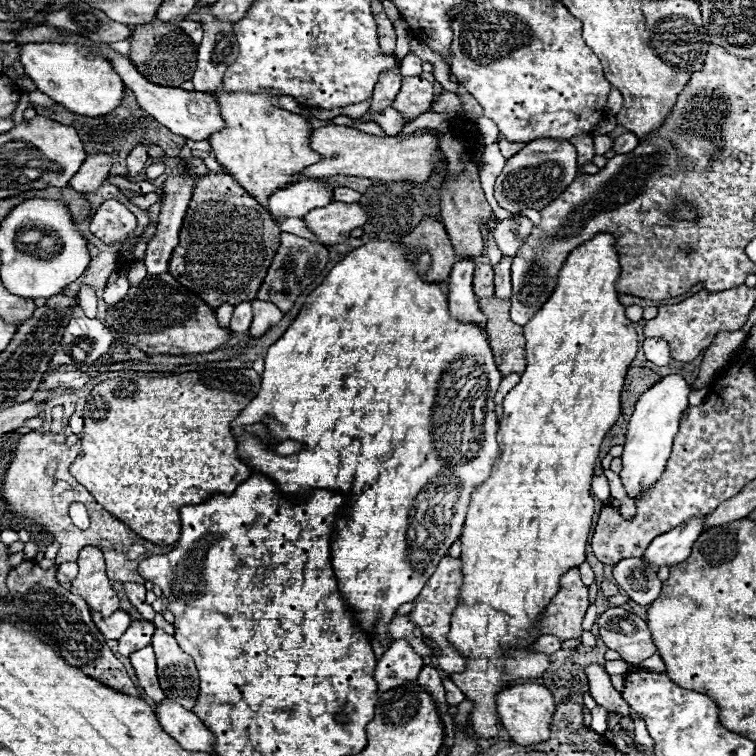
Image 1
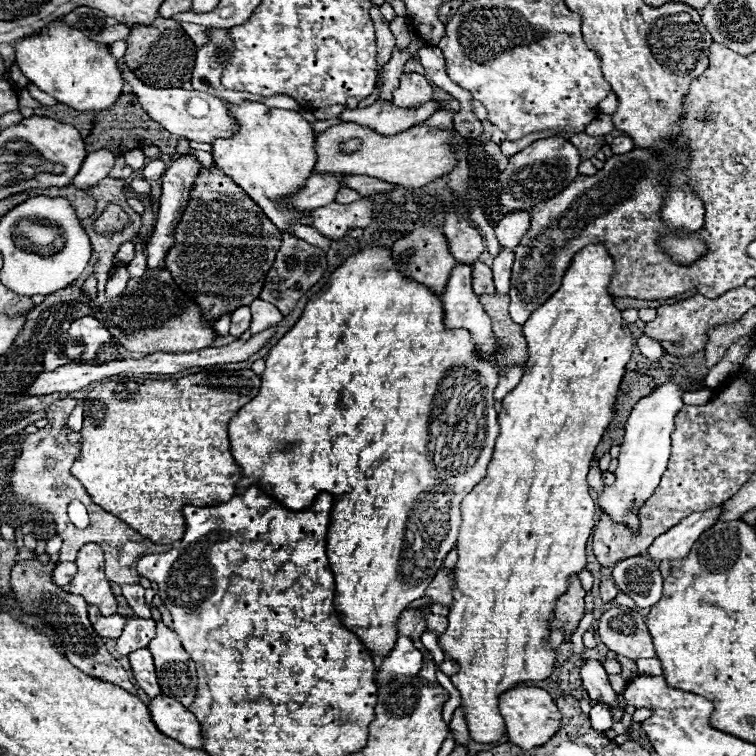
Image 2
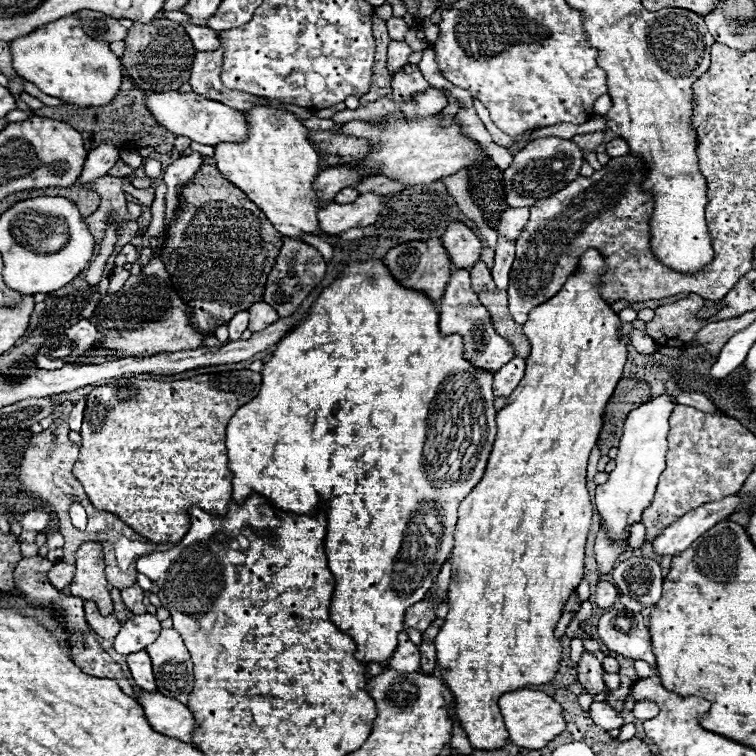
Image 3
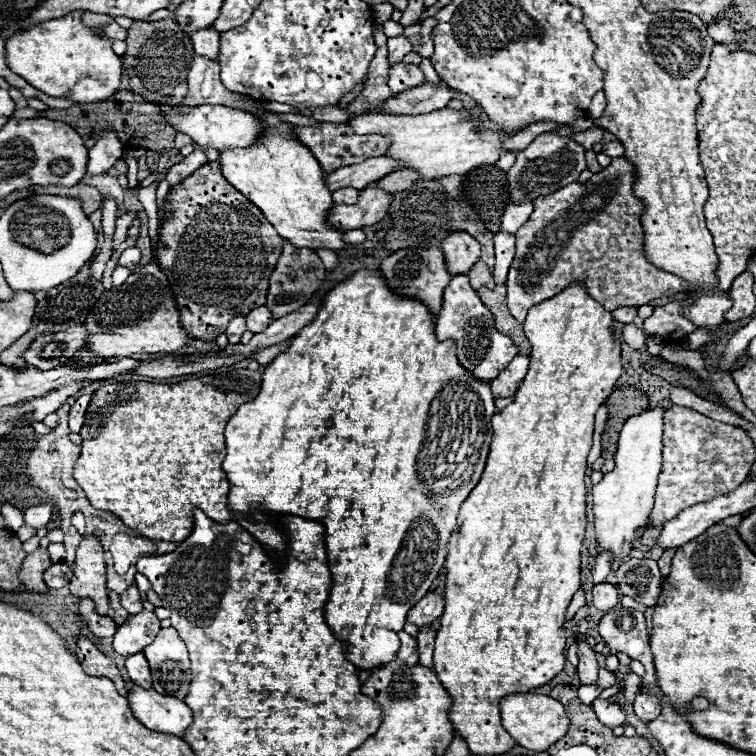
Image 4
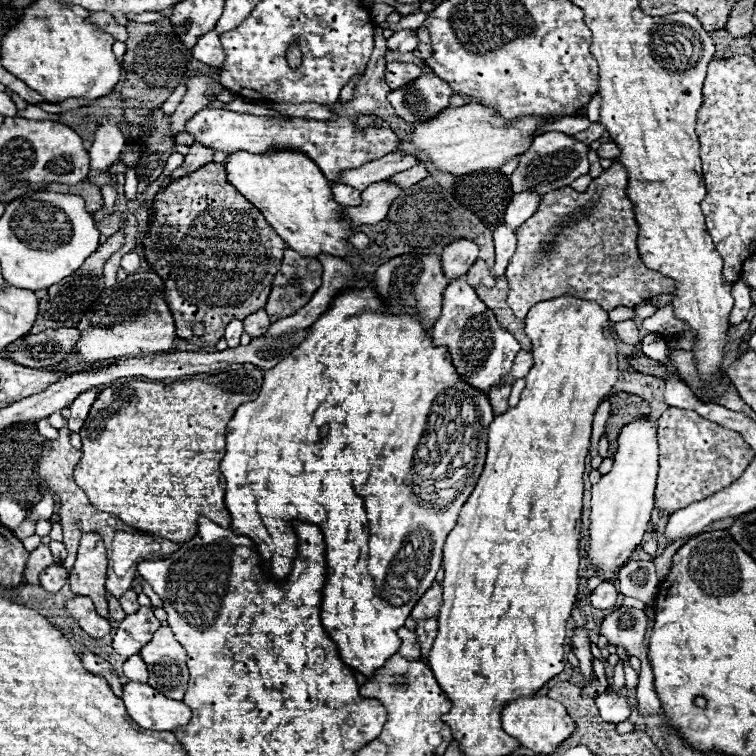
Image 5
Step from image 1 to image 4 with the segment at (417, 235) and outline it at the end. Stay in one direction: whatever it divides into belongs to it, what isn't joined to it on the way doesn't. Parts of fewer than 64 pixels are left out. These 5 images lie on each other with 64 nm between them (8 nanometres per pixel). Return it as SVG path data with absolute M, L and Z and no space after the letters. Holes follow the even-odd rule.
M438 246L396 250L388 258L382 260L380 270L382 270L382 276L386 278L386 282L388 282L388 286L392 290L396 290L402 296L410 296L410 298L416 298L416 300L424 302L430 308L432 314L440 312L442 292L448 286L448 282L452 280L452 274L448 274L444 254L442 254L442 250Z

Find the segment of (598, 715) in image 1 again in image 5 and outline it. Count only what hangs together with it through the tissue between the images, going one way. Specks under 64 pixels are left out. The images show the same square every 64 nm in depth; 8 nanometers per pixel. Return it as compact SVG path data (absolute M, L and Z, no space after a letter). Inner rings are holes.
M604 692L604 694L596 696L596 706L598 706L602 720L610 722L610 724L620 724L620 722L628 720L628 716L630 716L628 698L618 692L616 694Z

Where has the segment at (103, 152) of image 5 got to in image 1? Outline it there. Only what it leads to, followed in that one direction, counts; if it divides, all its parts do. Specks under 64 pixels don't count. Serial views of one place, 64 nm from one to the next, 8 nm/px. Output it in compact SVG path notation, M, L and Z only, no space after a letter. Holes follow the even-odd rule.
M104 154L98 156L88 156L84 160L84 164L80 166L80 170L74 174L74 178L70 180L70 188L74 188L80 194L92 194L96 192L102 182L108 178L110 172L110 164L112 160Z

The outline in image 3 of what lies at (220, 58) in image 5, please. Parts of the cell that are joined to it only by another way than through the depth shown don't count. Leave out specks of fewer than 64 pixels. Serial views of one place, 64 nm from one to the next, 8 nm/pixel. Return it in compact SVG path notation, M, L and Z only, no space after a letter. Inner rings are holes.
M186 24L184 26L188 36L192 38L196 50L214 50L218 46L218 34L208 28L208 26L194 26L194 24Z

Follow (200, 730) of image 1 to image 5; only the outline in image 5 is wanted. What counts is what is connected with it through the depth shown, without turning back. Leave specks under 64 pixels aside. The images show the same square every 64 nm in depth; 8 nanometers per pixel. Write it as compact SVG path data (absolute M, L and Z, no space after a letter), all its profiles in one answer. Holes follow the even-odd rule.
M126 682L122 700L132 720L146 730L172 732L186 726L192 718L192 710L184 702L164 698L152 686L142 682Z

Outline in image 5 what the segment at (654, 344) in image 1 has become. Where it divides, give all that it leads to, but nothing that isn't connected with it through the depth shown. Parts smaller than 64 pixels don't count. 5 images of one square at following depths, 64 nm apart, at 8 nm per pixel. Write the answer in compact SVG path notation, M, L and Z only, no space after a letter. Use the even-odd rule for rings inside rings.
M624 320L624 322L614 324L614 330L618 332L618 336L620 336L620 340L624 344L630 344L630 346L638 346L640 344L640 330L632 320Z

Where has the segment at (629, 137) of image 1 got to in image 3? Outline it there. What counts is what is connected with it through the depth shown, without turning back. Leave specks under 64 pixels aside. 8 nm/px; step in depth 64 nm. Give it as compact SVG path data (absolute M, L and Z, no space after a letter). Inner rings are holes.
M614 138L614 140L610 140L606 144L606 152L610 156L624 156L624 154L630 152L630 146L628 146L628 142L624 138Z

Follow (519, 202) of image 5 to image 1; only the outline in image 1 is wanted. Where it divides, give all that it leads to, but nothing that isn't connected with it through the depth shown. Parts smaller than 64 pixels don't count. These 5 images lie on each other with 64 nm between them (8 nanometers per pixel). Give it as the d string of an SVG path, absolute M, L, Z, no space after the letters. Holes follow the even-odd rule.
M514 216L514 218L506 218L502 220L492 236L494 236L494 242L496 246L502 250L504 256L516 256L518 250L522 248L522 244L526 242L528 234L532 232L532 222L526 218L526 216Z

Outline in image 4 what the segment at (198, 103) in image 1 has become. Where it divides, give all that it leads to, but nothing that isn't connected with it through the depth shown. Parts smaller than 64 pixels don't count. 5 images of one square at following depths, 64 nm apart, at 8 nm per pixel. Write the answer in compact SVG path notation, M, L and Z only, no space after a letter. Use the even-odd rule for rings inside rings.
M162 102L158 108L160 108L164 120L176 132L190 136L198 146L204 146L204 148L216 148L216 150L244 148L244 146L254 144L256 142L254 138L260 134L260 124L258 124L256 116L250 112L236 110L236 108L228 108L228 106L220 106L220 104L200 104L200 106L190 108L190 112L186 112L186 114L180 112L180 104L168 106L166 102Z

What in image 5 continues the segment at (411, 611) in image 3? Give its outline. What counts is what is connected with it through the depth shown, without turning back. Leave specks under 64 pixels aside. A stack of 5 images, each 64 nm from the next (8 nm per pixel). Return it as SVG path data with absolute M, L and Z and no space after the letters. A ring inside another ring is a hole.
M434 582L430 590L424 594L424 598L420 598L420 602L414 606L414 610L410 612L410 618L414 618L416 622L438 618L440 606L442 606L442 586Z

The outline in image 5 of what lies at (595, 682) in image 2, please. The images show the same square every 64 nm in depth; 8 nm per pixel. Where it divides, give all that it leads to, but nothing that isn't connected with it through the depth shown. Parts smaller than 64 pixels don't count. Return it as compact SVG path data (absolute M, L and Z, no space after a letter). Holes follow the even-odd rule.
M578 628L574 632L574 636L570 638L570 648L572 652L578 656L580 660L580 674L584 676L584 680L592 680L594 678L594 670L592 670L592 652L590 652L590 640L586 636L586 630L584 628Z

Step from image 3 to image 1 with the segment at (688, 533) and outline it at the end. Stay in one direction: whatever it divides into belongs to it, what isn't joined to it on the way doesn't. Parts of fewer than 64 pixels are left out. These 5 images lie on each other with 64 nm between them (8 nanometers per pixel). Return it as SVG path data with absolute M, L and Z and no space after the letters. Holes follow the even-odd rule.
M692 518L692 522L684 522L684 526L660 534L650 542L642 558L654 566L676 566L676 562L684 562L694 540L702 534L702 524L704 518Z

